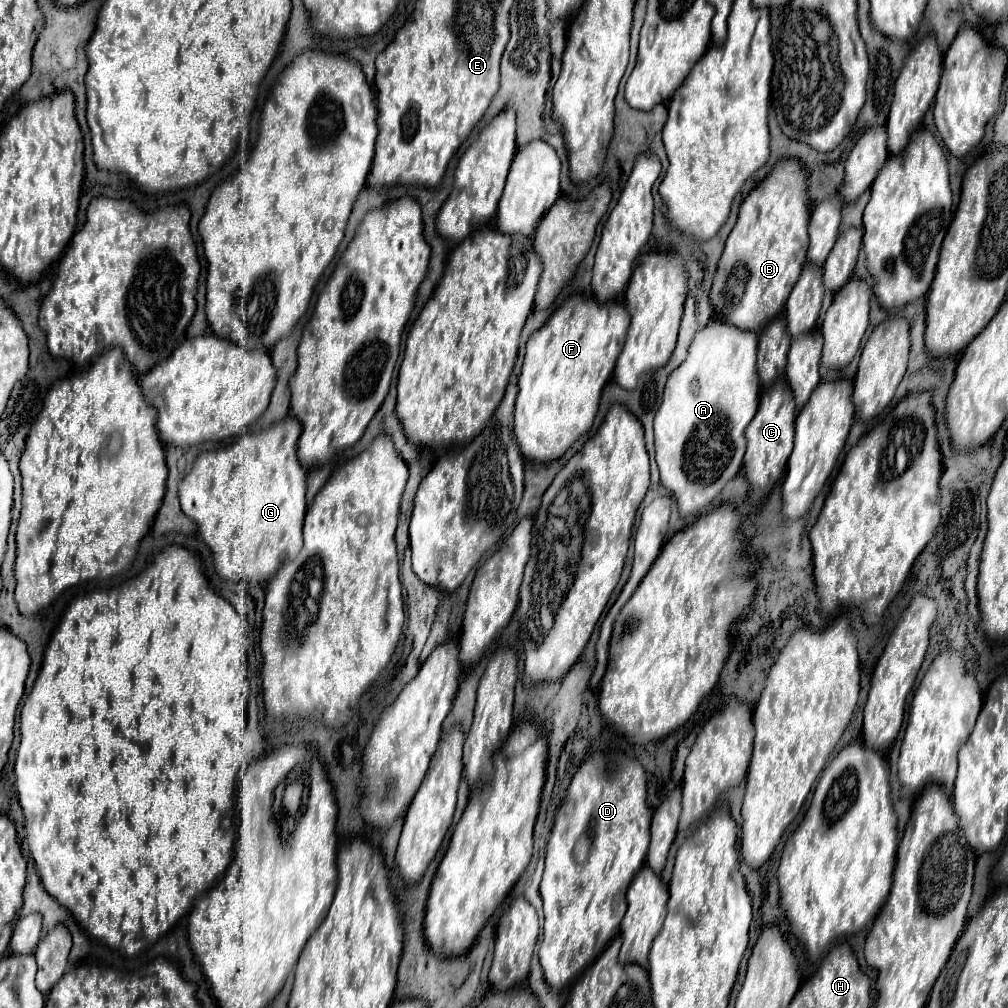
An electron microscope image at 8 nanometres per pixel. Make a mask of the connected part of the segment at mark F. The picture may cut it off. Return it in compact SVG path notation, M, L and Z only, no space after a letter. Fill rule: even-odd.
M572 295L552 313L544 327L530 335L514 411L514 435L526 459L538 463L556 461L580 435L588 433L602 387L624 347L628 323L630 315L622 303L596 303L596 299Z

